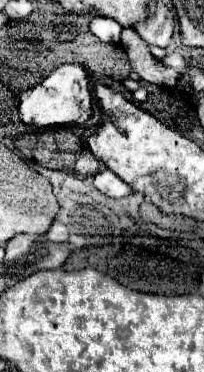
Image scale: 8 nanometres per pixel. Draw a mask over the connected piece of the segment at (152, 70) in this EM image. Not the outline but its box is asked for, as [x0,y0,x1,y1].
[121,30,181,88]

